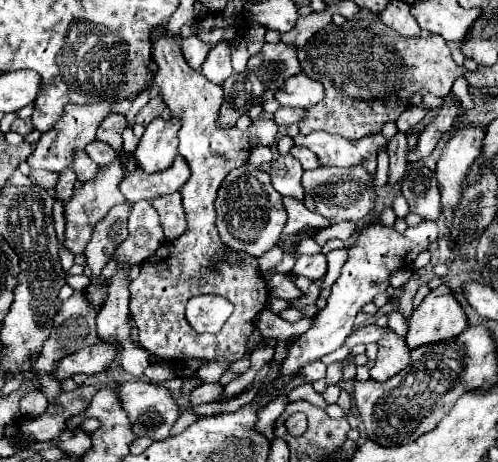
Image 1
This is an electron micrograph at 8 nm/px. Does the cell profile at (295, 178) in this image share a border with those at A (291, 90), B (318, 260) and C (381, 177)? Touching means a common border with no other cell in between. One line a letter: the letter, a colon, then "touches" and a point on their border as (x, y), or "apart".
A: apart
B: apart
C: apart

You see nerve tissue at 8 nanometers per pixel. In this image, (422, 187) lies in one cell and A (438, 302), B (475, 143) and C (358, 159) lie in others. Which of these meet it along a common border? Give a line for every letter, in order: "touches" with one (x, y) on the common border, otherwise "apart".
A: apart
B: touches (440, 198)
C: apart

